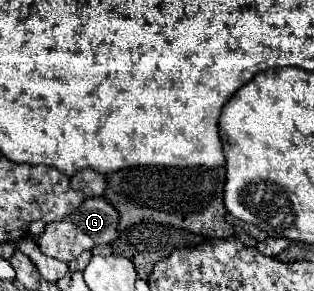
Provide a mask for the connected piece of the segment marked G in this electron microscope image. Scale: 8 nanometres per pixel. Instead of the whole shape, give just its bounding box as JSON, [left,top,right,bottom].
[36,197,120,263]

